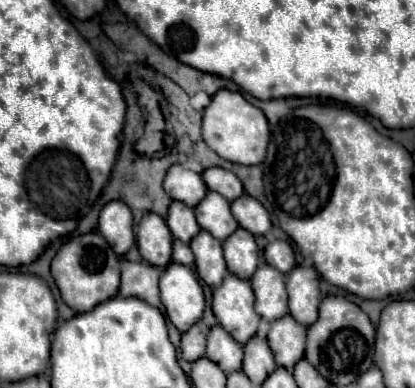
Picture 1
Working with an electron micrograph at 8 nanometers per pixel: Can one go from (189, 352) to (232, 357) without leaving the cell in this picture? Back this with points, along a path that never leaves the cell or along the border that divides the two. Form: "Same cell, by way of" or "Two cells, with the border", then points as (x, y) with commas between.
Two cells, with the border (206, 356), (207, 336), (211, 328)

